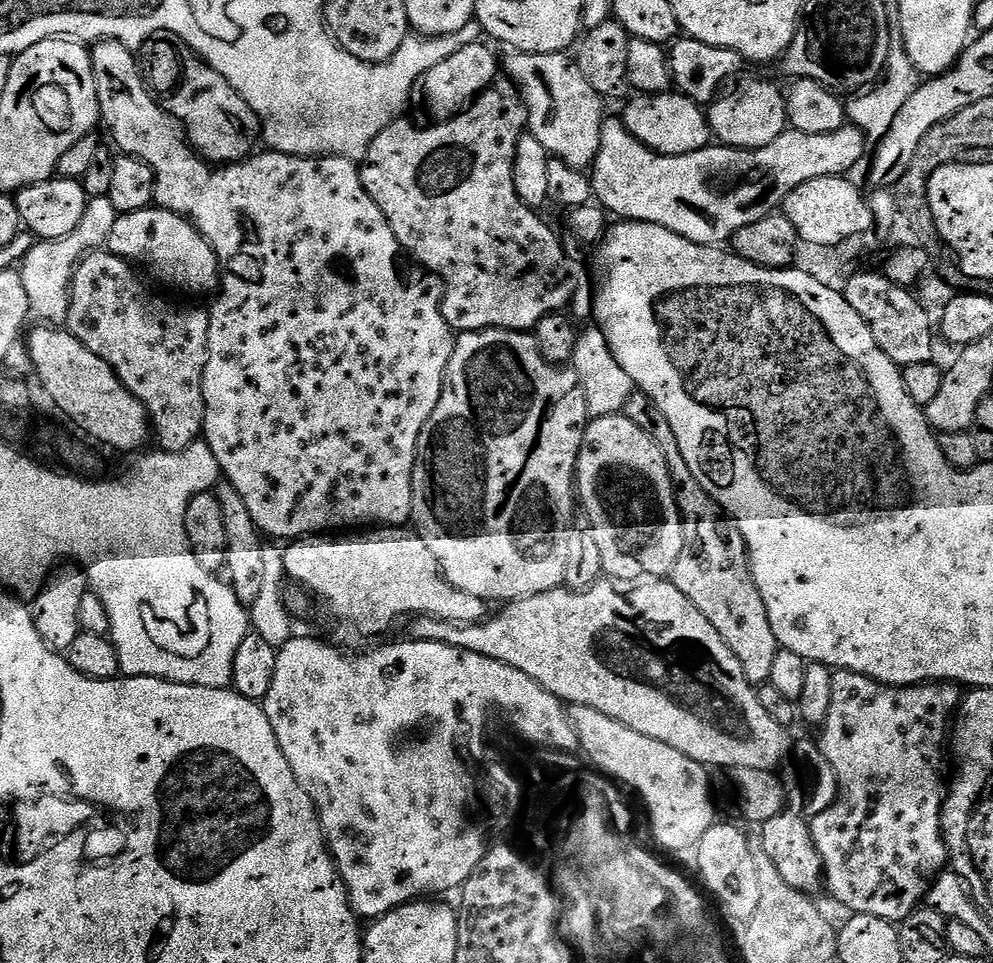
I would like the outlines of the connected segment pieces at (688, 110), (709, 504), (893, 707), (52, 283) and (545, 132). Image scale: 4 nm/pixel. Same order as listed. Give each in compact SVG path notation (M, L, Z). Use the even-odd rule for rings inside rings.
M669 90L640 94L635 98L637 100L630 101L628 109L622 113L624 126L633 138L646 145L651 152L656 152L659 156L681 156L709 147L713 135L705 109L688 96Z
M633 394L626 407L626 414L662 450L666 466L670 470L672 485L676 487L676 504L684 520L684 545L682 554L670 577L672 584L698 606L702 618L722 634L722 642L734 650L734 658L742 662L742 670L753 686L767 685L771 678L775 656L781 650L780 643L770 624L762 594L752 577L752 567L748 565L748 548L736 523L722 511L720 503L694 478L682 450L678 448L678 438L666 422L666 414L654 406L649 396Z
M839 670L833 671L832 681L834 682L834 694L830 698L830 710L828 711L828 717L824 720L820 732L820 748L818 747L819 755L823 756L827 760L828 765L834 770L836 775L836 788L838 789L838 795L835 797L834 803L830 805L822 814L811 817L810 827L812 829L812 841L818 854L820 855L820 862L822 865L822 876L826 881L826 888L828 884L828 892L841 904L844 908L849 908L849 913L857 916L873 916L874 918L882 918L886 922L890 922L894 925L899 925L901 920L907 918L911 912L916 911L921 907L922 901L927 897L930 891L930 882L935 881L937 877L941 875L949 867L950 857L948 854L948 843L944 841L944 826L942 823L942 788L940 792L940 759L944 756L944 748L946 752L946 741L950 736L950 725L953 723L954 717L959 709L960 701L962 699L962 692L955 684L949 684L947 682L933 682L930 684L909 684L907 686L897 686L895 684L880 684L876 680L872 680L869 676L863 676L862 674L854 674L853 672L842 672Z
M105 196L91 197L82 221L72 234L57 240L40 240L23 257L19 274L30 302L30 313L37 321L48 326L64 326L68 323L72 274L77 264L91 251L103 249L120 214ZM56 276L56 280L54 277Z
M516 52L508 60L507 79L520 90L520 97L528 108L528 128L538 142L548 151L549 157L566 162L572 168L588 170L595 165L600 149L600 131L604 128L605 101L586 82L586 74L577 66L575 59L564 52Z

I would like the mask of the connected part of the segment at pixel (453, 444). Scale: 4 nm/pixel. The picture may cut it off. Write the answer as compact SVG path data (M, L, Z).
M484 328L480 332L462 332L456 336L454 354L446 370L438 406L434 406L434 414L430 414L430 422L426 422L416 443L416 465L412 471L411 519L411 523L416 524L415 531L420 539L426 542L426 546L430 546L434 558L440 563L444 579L453 588L485 602L511 602L549 592L565 583L568 566L574 560L572 504L574 508L576 459L589 419L587 402L579 386L578 374L572 366L557 366L545 362L536 344L535 335L528 332L511 332L509 328Z

